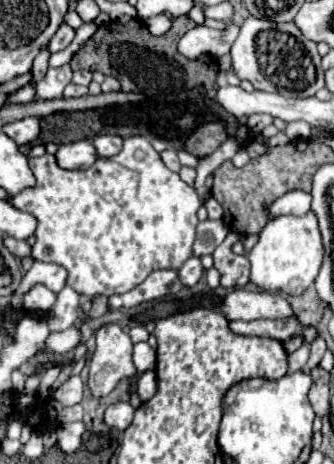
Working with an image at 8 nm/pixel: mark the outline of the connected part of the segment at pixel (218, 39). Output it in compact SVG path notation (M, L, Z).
M229 24L227 30L213 30L209 26L195 26L183 34L179 40L179 52L191 60L201 54L213 54L215 58L229 52L235 36L239 34L239 26Z

